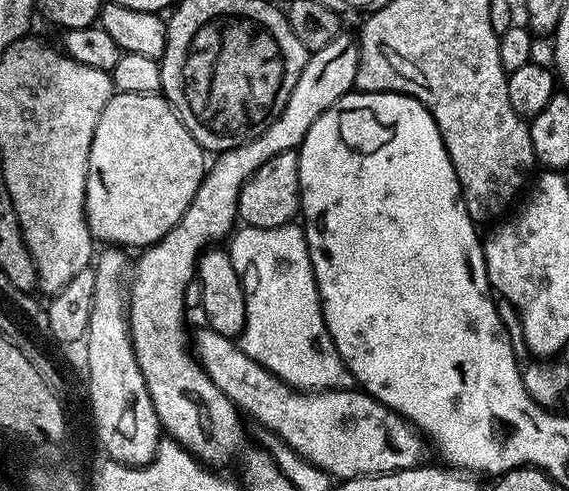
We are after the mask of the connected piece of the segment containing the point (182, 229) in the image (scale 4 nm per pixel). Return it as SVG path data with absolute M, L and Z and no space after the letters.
M339 35L327 43L327 47L308 54L299 83L295 83L295 91L291 91L275 123L271 123L271 127L263 130L259 137L218 152L217 162L208 166L199 191L195 191L195 199L191 199L179 223L175 223L161 240L148 246L142 252L145 254L138 261L136 258L132 266L129 333L147 391L162 430L202 465L221 467L217 465L231 464L245 445L245 425L237 406L209 378L191 348L191 333L185 330L185 292L195 279L202 253L224 242L234 232L239 221L237 204L247 178L255 175L267 159L300 147L307 131L311 131L311 123L315 123L315 119L319 119L319 115L323 115L323 111L330 109L340 97L354 92L361 47L354 38L352 41L345 36Z

